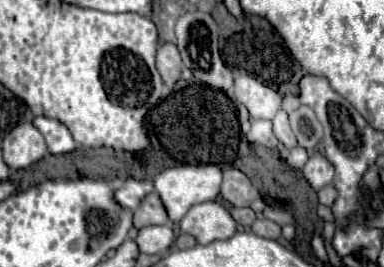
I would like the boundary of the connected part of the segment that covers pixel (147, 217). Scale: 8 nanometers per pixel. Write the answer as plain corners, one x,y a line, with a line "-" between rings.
158,193
146,195
142,205
134,211
134,227
138,227
138,229
150,227
150,225
166,225
168,221
170,221
168,213
166,213

